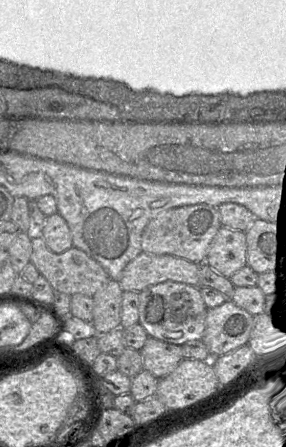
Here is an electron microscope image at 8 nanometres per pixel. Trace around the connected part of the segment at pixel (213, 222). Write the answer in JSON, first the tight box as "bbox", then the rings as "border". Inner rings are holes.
{"bbox":[142,204,221,263],"border":[[[195,204],[171,208],[161,212],[147,224],[142,233],[142,251],[205,263],[210,244],[221,226],[216,206]]]}

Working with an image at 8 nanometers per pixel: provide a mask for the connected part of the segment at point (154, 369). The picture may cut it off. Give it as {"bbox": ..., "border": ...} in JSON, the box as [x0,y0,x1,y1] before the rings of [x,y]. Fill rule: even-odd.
{"bbox":[140,337,183,379],"border":[[[148,337],[140,350],[143,369],[160,379],[173,371],[183,359],[182,345]]]}

